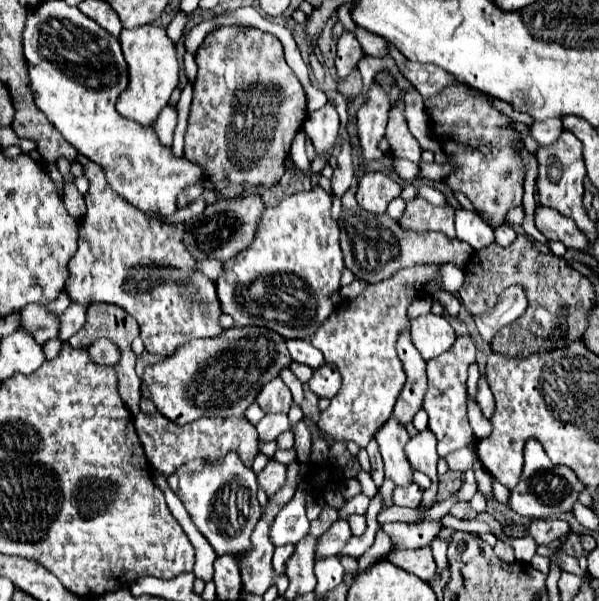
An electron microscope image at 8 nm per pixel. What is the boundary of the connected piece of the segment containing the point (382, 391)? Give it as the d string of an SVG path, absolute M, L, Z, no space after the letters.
M416 265L398 271L394 277L376 285L368 285L354 301L338 305L310 337L310 343L322 351L326 363L334 363L342 375L342 389L330 401L330 407L320 415L318 427L330 437L342 441L354 441L364 449L374 433L390 419L394 403L406 383L402 363L396 355L398 333L410 325L406 317L408 305L418 293L424 293L428 281L438 275L436 265Z

